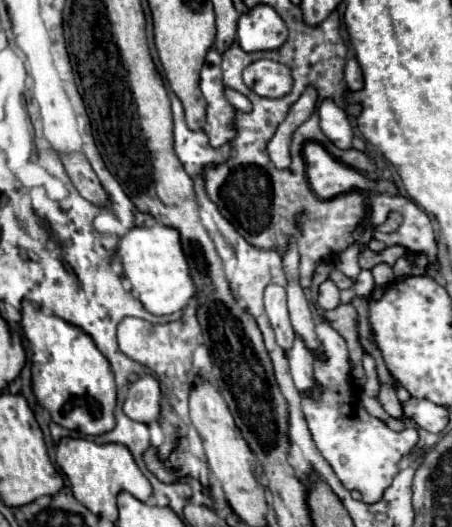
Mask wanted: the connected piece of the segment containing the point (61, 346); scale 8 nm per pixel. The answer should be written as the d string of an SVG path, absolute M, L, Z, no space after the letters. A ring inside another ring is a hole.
M23 301L23 333L31 345L33 351L33 391L39 403L51 413L51 419L67 429L77 431L79 435L101 435L107 433L115 427L115 401L117 401L117 385L115 385L115 375L113 369L107 361L107 357L97 349L95 341L91 339L89 333L83 329L67 323L65 319L57 315L45 315L41 309L37 309L31 301Z

